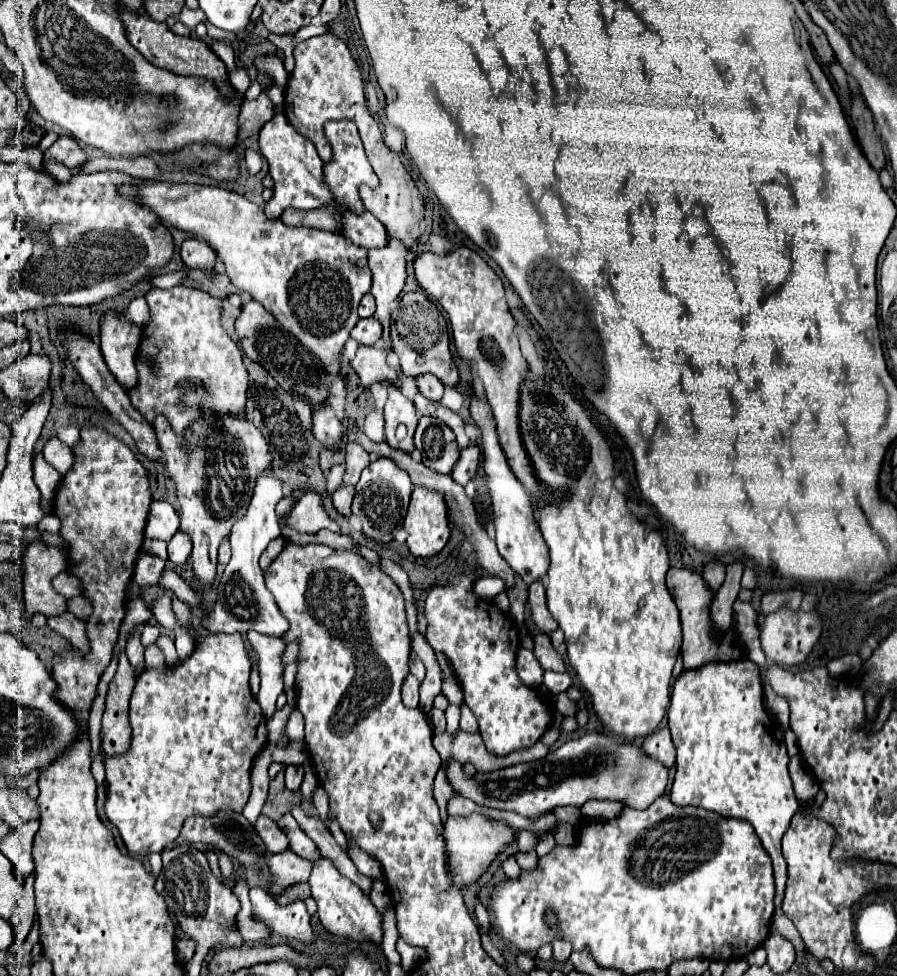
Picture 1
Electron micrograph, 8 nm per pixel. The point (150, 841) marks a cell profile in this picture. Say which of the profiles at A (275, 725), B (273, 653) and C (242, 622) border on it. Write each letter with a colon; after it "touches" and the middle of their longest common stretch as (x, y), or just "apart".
A: touches (267, 731)
B: touches (260, 709)
C: touches (229, 633)

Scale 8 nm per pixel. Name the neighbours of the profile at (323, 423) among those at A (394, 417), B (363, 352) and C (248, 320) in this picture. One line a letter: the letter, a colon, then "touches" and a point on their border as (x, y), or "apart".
A: apart
B: apart
C: touches (319, 402)

